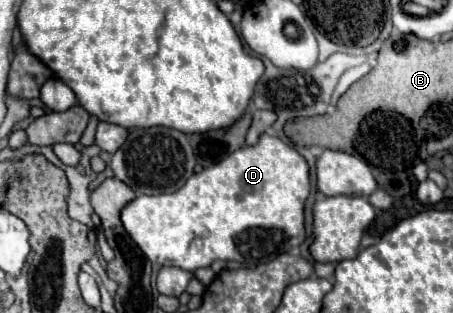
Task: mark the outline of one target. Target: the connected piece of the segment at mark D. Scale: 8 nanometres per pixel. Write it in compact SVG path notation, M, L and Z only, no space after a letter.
M264 135L254 147L242 147L220 163L192 175L182 189L168 195L140 195L122 211L122 225L142 249L142 253L158 265L196 271L210 267L212 261L236 261L246 267L268 263L282 253L296 253L306 241L304 205L310 197L310 169L306 159L280 137Z

